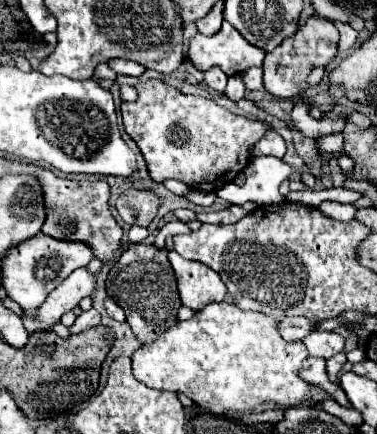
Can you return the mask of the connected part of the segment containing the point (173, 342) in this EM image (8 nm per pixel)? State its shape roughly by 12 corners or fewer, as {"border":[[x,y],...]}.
{"border":[[210,304],[132,356],[214,412],[304,406],[308,350]]}

